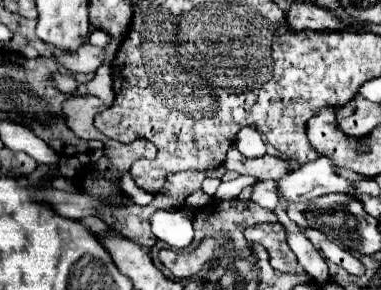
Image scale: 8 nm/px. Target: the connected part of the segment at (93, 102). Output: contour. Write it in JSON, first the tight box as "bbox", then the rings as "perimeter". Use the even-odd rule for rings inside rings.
{"bbox":[63,96,103,138],"perimeter":[[[69,96],[63,102],[63,114],[67,128],[71,128],[79,138],[101,138],[99,130],[93,126],[95,114],[103,110],[103,104],[91,96]]]}

